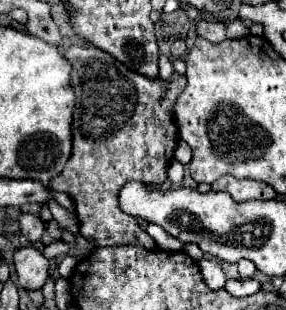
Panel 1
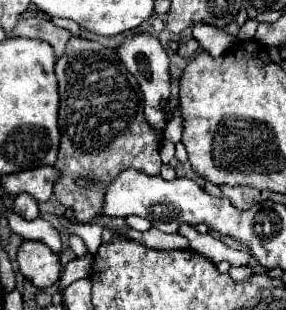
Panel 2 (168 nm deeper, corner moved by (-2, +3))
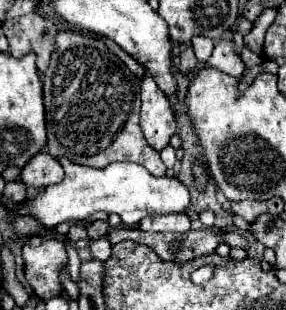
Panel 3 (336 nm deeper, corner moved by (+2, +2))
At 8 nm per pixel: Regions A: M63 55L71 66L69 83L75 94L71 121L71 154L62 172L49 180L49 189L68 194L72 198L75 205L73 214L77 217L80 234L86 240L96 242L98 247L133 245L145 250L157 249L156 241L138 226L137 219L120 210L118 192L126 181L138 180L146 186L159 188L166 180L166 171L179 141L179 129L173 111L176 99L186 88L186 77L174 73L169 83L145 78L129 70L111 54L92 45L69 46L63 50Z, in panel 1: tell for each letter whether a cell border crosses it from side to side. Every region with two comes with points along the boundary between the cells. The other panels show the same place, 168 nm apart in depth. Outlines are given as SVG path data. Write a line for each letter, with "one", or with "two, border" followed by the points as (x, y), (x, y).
A: one

